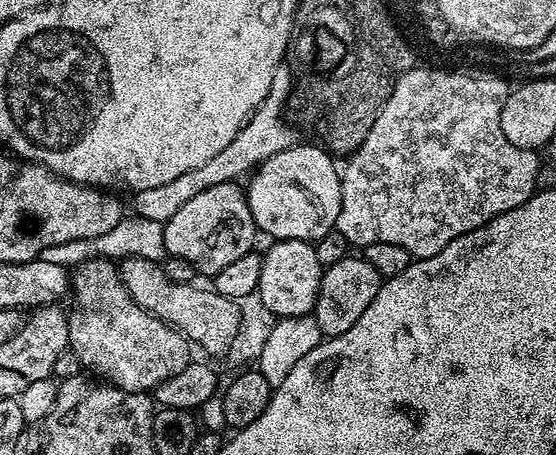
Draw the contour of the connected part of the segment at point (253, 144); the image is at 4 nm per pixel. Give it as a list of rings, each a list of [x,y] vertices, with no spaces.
[[[281,67],[273,75],[269,95],[265,95],[261,107],[257,107],[257,111],[245,123],[245,127],[241,127],[241,131],[237,131],[237,135],[233,135],[233,143],[229,143],[229,147],[225,147],[225,151],[213,155],[213,159],[201,163],[201,167],[193,167],[193,171],[185,171],[185,175],[177,175],[177,179],[173,179],[173,183],[165,183],[161,187],[149,187],[149,191],[134,193],[134,215],[165,223],[169,219],[173,219],[176,211],[183,204],[189,203],[189,199],[201,195],[201,191],[207,190],[208,187],[217,187],[217,183],[238,182],[240,179],[246,178],[252,170],[268,161],[273,155],[277,155],[288,149],[290,145],[296,144],[297,137],[294,133],[296,130],[285,120],[287,98],[292,96],[292,93],[292,70]]]

